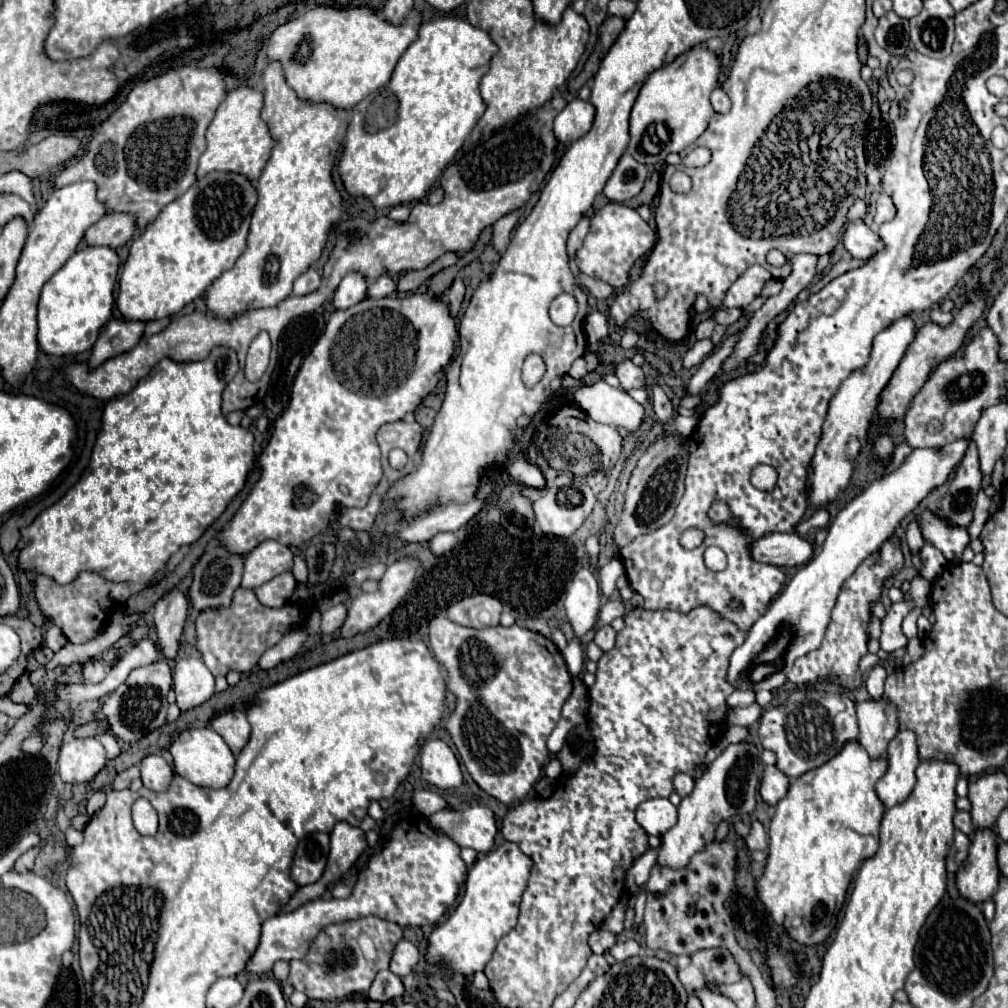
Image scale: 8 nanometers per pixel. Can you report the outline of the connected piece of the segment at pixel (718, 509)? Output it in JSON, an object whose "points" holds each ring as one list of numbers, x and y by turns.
{"points":[[717,501,715,505,711,505,711,509,709,509,709,517,711,517,715,523,725,523,725,521,731,523,731,521,733,521,733,517,731,517,727,505,723,505,721,501]]}

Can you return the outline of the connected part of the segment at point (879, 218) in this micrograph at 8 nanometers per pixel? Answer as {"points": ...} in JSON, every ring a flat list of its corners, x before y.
{"points":[[883,193,883,195,877,199,877,207,875,207,875,223,881,225,881,223,885,223,885,221,891,221,891,217,895,217,895,205,893,205,891,197]]}

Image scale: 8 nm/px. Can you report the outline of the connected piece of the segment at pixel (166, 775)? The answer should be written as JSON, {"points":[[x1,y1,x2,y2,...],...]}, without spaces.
{"points":[[147,755,139,763,139,769,141,769,143,785,151,791,167,789,169,781,171,781,171,775,173,775,173,769,165,763,165,759,161,755]]}

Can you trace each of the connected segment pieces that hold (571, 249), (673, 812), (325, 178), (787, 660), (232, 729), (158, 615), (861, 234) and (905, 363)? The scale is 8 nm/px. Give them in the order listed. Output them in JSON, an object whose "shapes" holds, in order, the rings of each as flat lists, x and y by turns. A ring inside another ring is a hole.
{"shapes":[[[583,217,583,219,577,223,577,227,571,231,569,241,567,241,567,253,569,253,571,259,573,259,575,253,581,249,583,239,585,239,585,235,587,235,587,229,589,229,589,217]],[[647,799,637,807,637,823,649,833,649,835,663,835,669,831,677,821,677,807,669,799]],[[279,61,267,65,263,83,263,119,269,123,277,143,257,181,259,199,251,219,247,249,235,267,217,277,207,289,207,307,219,317,231,317,231,313,241,313,243,309,271,307,289,297,295,279,321,257,327,235,343,211,341,193,333,183,331,171,347,133,349,113,329,103,299,99,287,85]],[[967,439,955,441,951,445,941,447,939,453,933,449,913,449,913,453,901,463,901,467,893,469,889,475,873,481,861,495,857,495,851,503,847,503,835,521,829,527,827,539,821,551,795,573,795,577,783,587,779,597,773,599,767,613,761,615,755,625,749,629,747,639,741,647,737,647,731,655,731,663,727,669,727,681,741,691,755,691,755,685,761,689,777,689,787,679,787,669,791,669,793,661,811,649,817,649,825,629,831,619,831,609,837,601,839,589,849,575,871,555,875,553,895,531,895,527,913,513,913,509,921,503,923,497,931,493,937,485,943,485,953,467,963,459,967,449],[783,639,785,651,781,653,781,663,777,663,777,671,761,679,759,683,751,681,751,671,755,669,755,661,759,655,771,645]],[[237,709,225,711,211,721,211,727,225,739,225,743,231,747,233,755,239,755,239,751,249,741,251,727,249,727,249,721,243,711,237,711]],[[179,587,171,589,155,603,155,627,159,637,157,645,167,659,173,659,177,655,179,637,187,619,187,607,189,599]],[[851,221,845,225,843,245,853,257,863,259,863,261,873,257,879,249,883,249,879,235,871,231,863,221]],[[975,291,975,293,969,297,969,301,967,301,959,311,955,311,955,321,953,321,949,327,941,329,941,327,935,325,935,323,927,323,925,327,921,327,921,329,917,331,913,343,911,343,911,345,907,347,907,351,905,351,903,361,899,363,899,367,897,367,897,371,893,373,889,385,887,385,885,391,881,393,881,401,879,401,879,405,877,405,877,413,879,413,881,419,887,419,887,417,903,417,903,415,905,415,911,397,913,397,913,395,921,389,921,385,927,381,931,367,933,367,935,363,947,359,949,355,957,353,957,351,963,347,965,335,967,335,969,327,981,317,983,307,985,307,985,295,983,295,983,291]]]}

